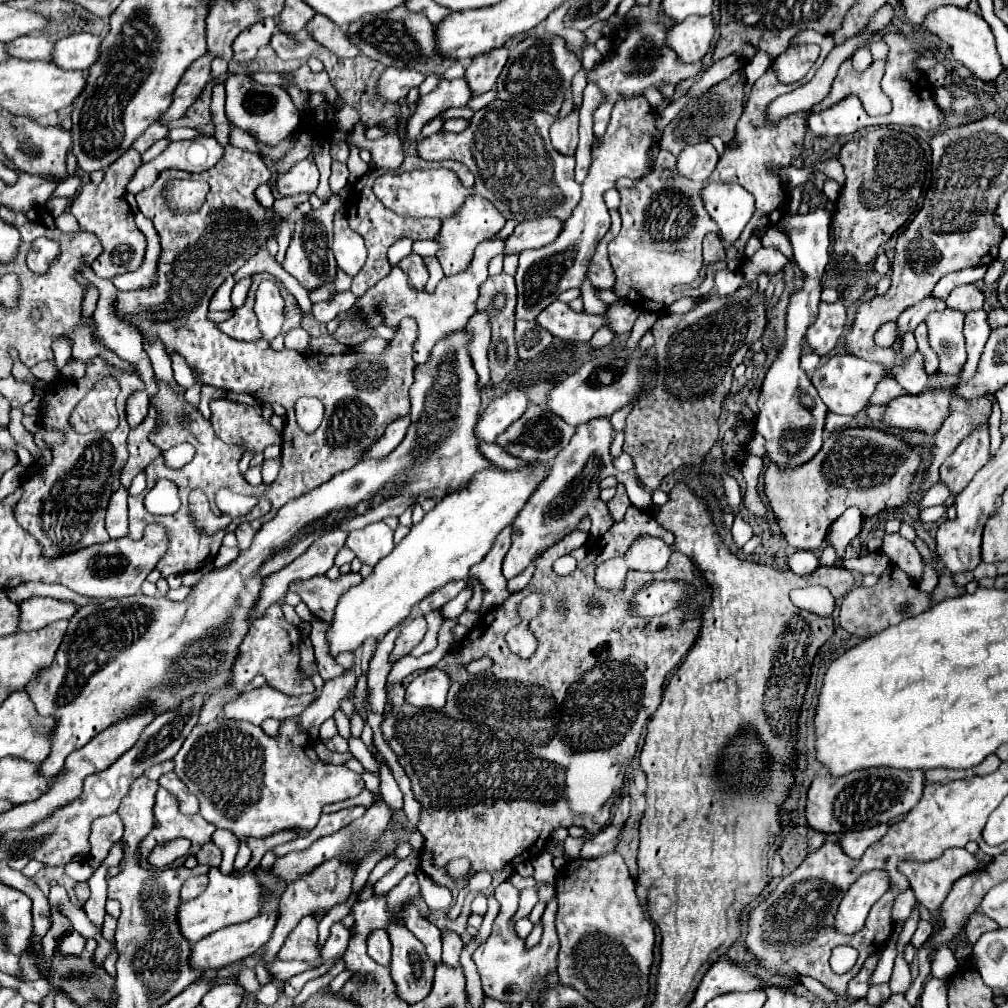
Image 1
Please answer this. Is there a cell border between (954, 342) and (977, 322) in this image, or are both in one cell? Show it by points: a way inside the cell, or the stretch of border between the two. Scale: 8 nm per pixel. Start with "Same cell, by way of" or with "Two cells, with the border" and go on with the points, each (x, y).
Two cells, with the border (959, 376), (962, 372), (963, 366), (965, 365), (965, 362), (967, 361), (966, 340), (964, 337), (965, 315)

